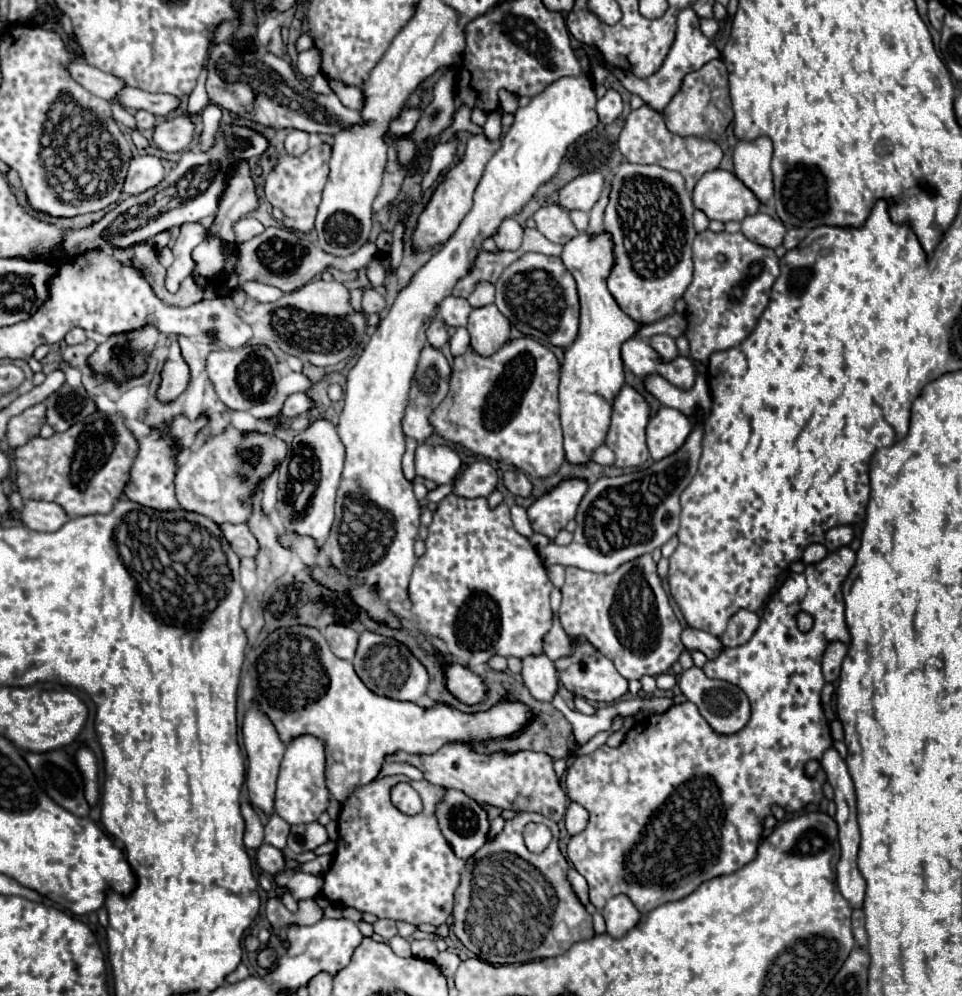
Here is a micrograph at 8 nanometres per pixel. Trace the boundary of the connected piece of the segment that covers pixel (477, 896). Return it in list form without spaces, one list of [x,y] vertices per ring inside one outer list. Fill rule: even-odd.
[[[519,813],[513,819],[509,819],[501,833],[497,833],[491,841],[477,851],[477,855],[467,859],[465,873],[461,877],[461,883],[455,891],[455,909],[453,909],[453,931],[457,939],[475,953],[481,961],[487,961],[491,965],[511,965],[511,963],[529,963],[535,959],[547,959],[563,955],[573,943],[585,941],[595,937],[593,931],[593,919],[587,913],[585,905],[573,891],[569,879],[569,861],[559,849],[559,827],[551,819],[539,815],[539,813]],[[527,823],[543,823],[551,829],[553,839],[549,847],[541,853],[531,853],[523,843],[523,827]]]

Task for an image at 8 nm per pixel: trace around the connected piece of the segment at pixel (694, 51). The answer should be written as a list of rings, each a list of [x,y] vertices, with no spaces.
[[[685,7],[677,15],[677,37],[675,37],[675,43],[669,49],[661,69],[647,79],[637,79],[633,73],[623,73],[621,71],[621,83],[629,93],[639,95],[645,101],[645,105],[649,105],[655,111],[663,111],[665,105],[671,101],[671,97],[679,91],[679,85],[681,85],[681,79],[685,77],[685,73],[697,71],[697,67],[703,67],[709,59],[717,59],[717,57],[719,57],[719,49],[713,45],[711,39],[707,39],[701,33],[699,17],[695,15],[695,11],[691,7]]]

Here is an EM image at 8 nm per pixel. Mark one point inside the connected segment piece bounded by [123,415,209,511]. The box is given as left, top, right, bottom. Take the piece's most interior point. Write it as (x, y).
(151, 482)

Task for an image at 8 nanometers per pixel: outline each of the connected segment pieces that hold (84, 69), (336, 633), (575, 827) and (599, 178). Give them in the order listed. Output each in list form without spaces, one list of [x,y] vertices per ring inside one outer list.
[[[73,59],[69,65],[67,65],[67,71],[69,75],[81,85],[85,87],[87,91],[91,91],[93,95],[97,97],[103,97],[107,101],[111,101],[115,97],[115,93],[123,87],[121,79],[109,75],[109,73],[103,73],[103,71],[97,71],[95,67],[89,67],[85,61],[77,61]]]
[[[327,627],[323,631],[325,639],[331,645],[331,651],[339,657],[339,659],[347,659],[351,661],[355,657],[355,649],[357,649],[357,639],[359,635],[349,629],[349,627]]]
[[[571,803],[567,807],[567,813],[565,813],[565,825],[567,825],[567,831],[569,835],[577,835],[581,833],[589,823],[589,813],[585,807],[581,807],[579,803]]]
[[[593,171],[589,175],[581,175],[569,181],[563,189],[559,189],[559,205],[563,209],[579,209],[591,211],[597,203],[603,189],[603,175]]]

